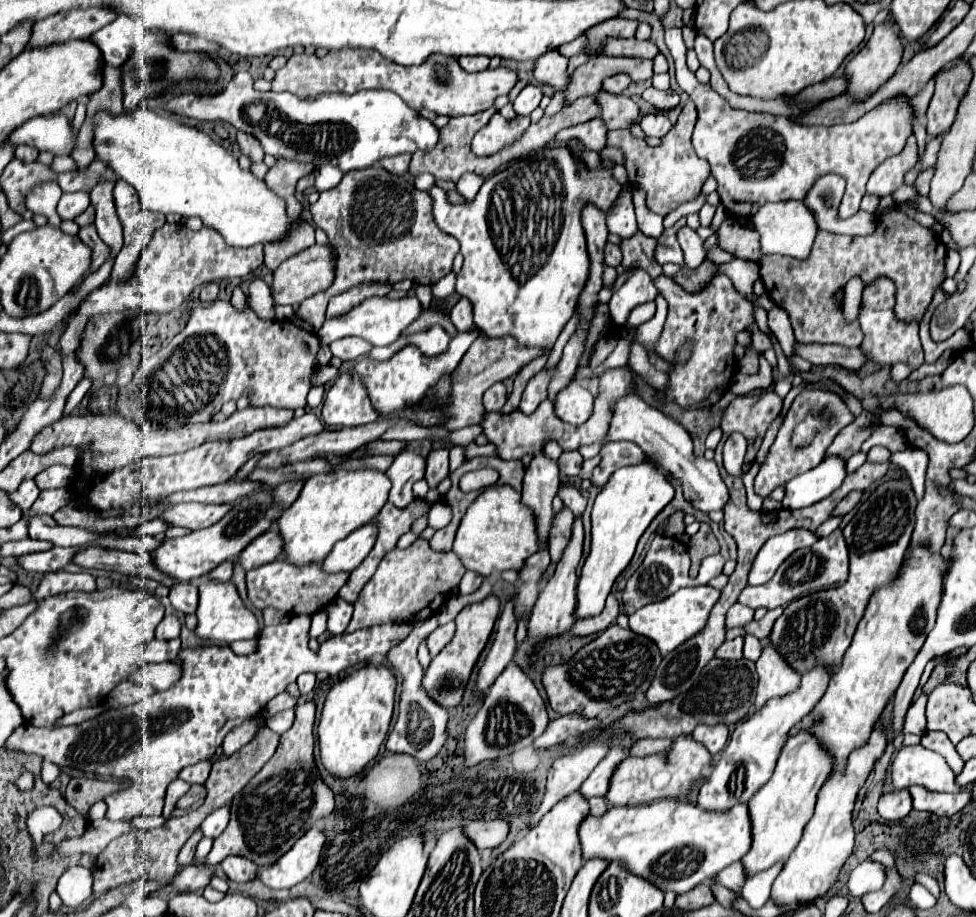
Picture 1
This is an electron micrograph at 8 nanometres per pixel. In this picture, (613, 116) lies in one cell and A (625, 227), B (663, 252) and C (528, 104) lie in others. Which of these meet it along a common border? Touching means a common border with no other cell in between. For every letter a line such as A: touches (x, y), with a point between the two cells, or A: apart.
A: apart
B: apart
C: apart

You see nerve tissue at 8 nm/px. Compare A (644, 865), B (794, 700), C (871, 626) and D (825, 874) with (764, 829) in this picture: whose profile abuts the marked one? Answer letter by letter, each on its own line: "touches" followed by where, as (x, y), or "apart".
A: touches (751, 830)
B: touches (773, 771)
C: touches (819, 741)
D: touches (810, 817)

